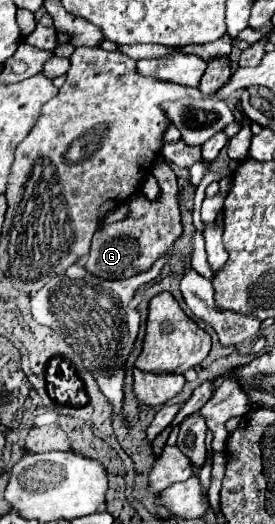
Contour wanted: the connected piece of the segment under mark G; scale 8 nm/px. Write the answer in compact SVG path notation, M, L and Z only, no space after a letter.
M159 156L153 164L151 174L159 180L159 198L149 200L145 194L137 192L127 198L127 208L129 214L125 220L113 222L109 226L97 228L93 242L91 242L91 252L83 266L105 280L119 280L119 278L129 278L139 272L149 270L159 258L167 256L173 242L183 234L181 226L181 198L179 198L179 186L177 186L177 176L169 168L169 164Z

